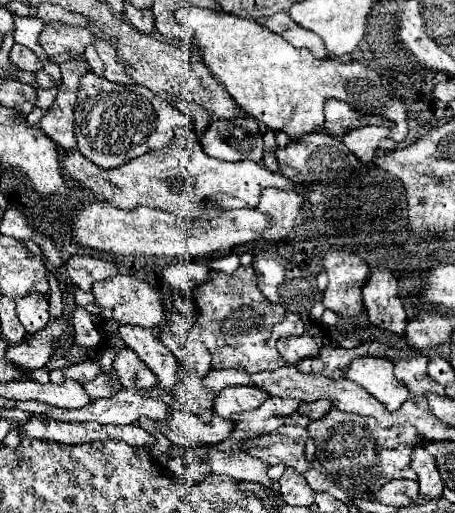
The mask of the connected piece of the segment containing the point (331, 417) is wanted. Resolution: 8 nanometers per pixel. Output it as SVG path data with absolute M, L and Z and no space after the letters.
M332 407L321 420L311 422L309 434L317 446L317 460L325 466L325 472L347 492L371 494L377 492L387 480L417 478L411 470L411 454L415 438L419 436L413 426L381 428L373 417L357 416Z

